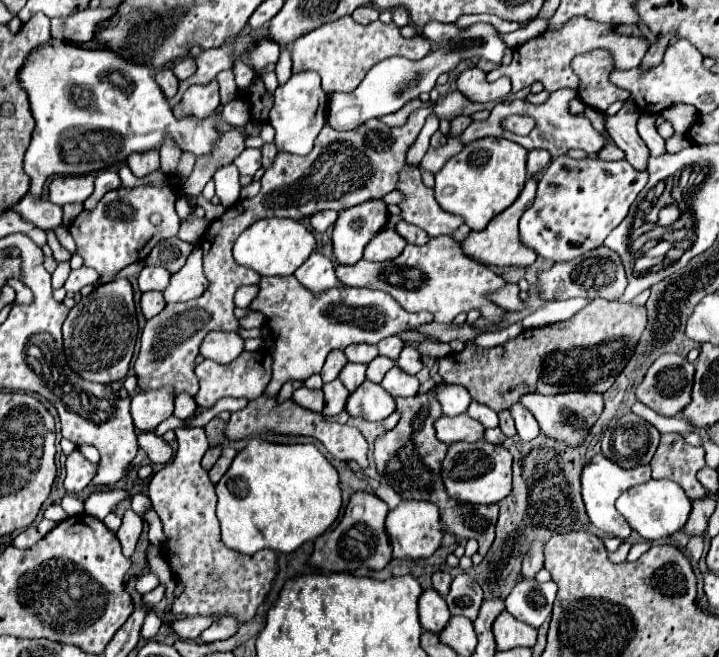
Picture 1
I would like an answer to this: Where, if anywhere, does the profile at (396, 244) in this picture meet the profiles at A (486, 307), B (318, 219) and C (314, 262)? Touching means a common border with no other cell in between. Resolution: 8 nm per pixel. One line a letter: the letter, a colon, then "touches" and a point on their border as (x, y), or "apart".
A: touches (386, 259)
B: apart
C: apart

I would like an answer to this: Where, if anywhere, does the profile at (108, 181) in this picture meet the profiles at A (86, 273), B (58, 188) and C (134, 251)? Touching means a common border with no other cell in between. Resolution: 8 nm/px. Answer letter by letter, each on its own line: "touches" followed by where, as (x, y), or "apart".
A: apart
B: touches (91, 192)
C: touches (100, 199)

